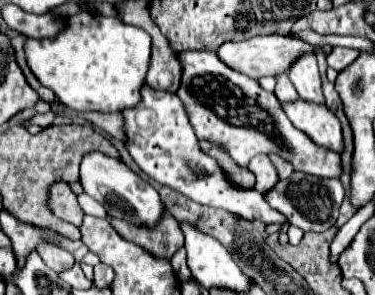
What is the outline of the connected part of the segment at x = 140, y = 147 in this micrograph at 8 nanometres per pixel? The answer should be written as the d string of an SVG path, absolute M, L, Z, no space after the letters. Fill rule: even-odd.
M144 85L140 107L122 111L122 115L126 121L124 127L128 135L128 151L132 159L138 163L138 167L144 173L148 173L154 181L176 189L178 193L186 195L196 203L226 209L250 221L262 221L264 225L288 223L288 219L282 213L274 211L272 207L268 207L268 203L264 203L262 193L258 193L256 189L232 187L232 183L224 179L220 167L216 167L216 161L200 151L198 139L192 131L190 119L178 95L166 91L154 91L152 87Z

